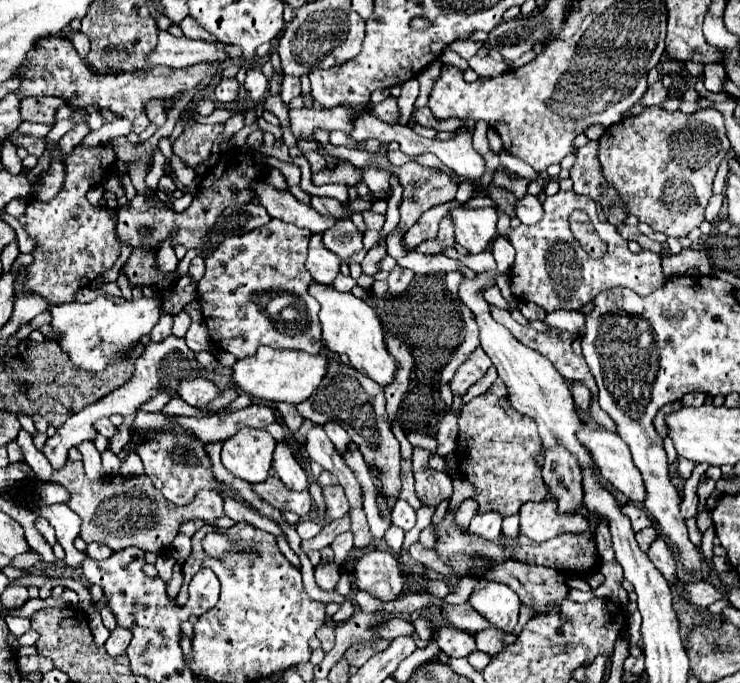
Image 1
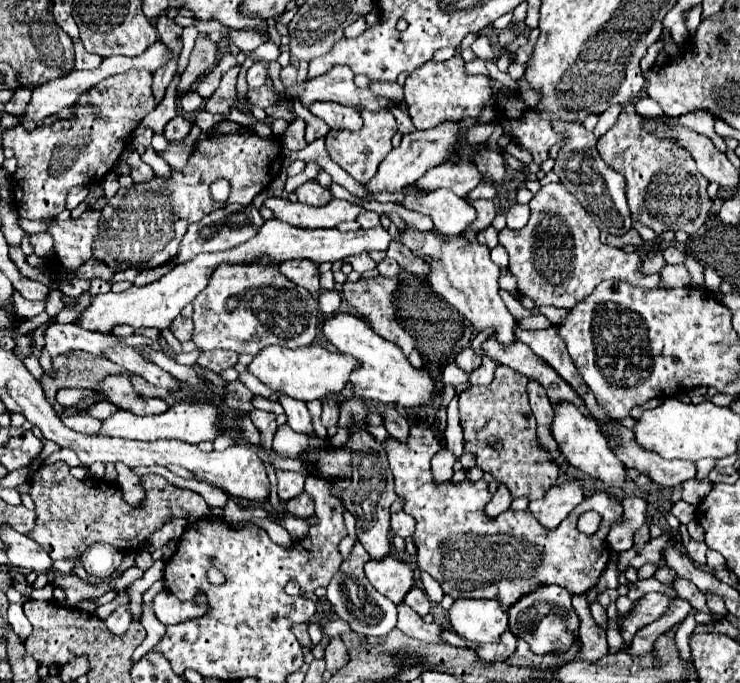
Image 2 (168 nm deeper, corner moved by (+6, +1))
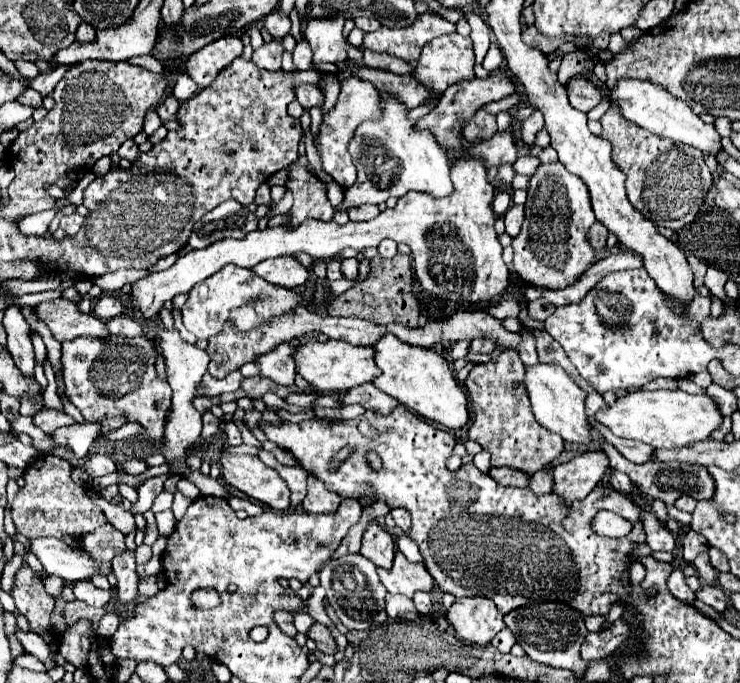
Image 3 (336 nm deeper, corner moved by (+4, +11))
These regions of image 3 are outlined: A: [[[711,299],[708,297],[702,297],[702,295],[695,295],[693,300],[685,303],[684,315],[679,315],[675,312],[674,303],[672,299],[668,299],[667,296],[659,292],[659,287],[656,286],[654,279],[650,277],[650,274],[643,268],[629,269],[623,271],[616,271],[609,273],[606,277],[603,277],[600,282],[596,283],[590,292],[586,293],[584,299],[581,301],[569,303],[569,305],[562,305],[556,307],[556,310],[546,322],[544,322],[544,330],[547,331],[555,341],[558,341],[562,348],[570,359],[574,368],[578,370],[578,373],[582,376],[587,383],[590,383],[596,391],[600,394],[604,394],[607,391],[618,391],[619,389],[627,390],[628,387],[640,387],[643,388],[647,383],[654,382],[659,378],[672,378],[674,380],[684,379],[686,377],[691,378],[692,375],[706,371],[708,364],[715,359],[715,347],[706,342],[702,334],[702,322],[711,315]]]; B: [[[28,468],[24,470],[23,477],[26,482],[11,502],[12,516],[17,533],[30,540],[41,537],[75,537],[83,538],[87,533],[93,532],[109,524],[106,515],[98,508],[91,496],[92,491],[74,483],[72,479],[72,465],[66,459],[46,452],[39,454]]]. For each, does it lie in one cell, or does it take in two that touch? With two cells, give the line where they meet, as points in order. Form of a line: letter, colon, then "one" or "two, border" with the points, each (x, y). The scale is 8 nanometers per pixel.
A: one
B: one

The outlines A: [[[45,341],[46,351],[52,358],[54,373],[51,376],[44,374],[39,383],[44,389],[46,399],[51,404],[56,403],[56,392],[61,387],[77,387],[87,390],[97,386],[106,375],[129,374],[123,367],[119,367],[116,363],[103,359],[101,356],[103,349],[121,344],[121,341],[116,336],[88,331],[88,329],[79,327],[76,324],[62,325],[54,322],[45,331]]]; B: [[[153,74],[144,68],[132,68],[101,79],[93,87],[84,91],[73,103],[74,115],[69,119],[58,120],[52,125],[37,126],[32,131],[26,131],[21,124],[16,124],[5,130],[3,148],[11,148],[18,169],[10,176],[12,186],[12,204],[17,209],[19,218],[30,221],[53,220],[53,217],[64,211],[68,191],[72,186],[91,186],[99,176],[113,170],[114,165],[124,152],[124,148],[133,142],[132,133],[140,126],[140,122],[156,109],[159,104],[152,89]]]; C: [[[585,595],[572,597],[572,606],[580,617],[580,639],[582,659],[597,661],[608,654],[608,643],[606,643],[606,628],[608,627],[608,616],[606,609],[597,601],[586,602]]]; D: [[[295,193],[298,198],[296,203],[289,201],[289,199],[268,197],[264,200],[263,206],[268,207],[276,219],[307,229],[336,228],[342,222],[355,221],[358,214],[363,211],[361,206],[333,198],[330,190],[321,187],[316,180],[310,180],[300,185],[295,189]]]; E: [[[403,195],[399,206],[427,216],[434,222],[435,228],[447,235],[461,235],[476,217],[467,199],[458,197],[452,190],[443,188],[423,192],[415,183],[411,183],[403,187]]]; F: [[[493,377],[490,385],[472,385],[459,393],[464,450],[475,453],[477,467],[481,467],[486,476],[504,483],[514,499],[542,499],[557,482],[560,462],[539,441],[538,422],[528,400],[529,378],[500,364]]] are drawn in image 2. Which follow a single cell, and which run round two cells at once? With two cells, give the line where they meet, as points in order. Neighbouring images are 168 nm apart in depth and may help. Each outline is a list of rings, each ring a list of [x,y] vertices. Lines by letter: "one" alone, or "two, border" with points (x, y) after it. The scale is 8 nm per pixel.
A: two, border (100, 356), (83, 349), (75, 349), (62, 352), (52, 358)
B: one
C: two, border (589, 604), (591, 617), (604, 630)
D: two, border (332, 199), (321, 206), (298, 202)
E: one
F: one

